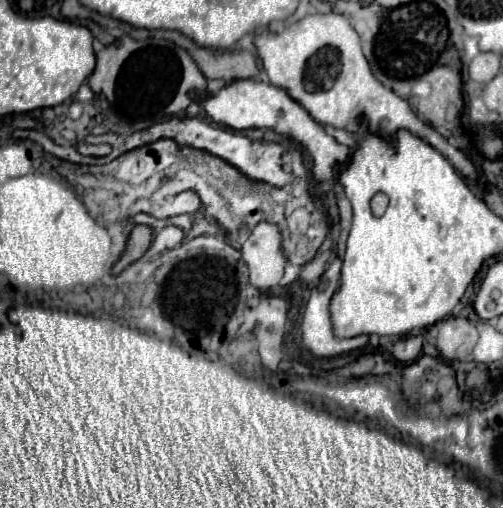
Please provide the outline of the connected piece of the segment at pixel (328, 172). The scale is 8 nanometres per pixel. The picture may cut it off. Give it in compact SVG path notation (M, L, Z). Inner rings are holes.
M239 78L227 82L217 94L211 94L199 100L201 108L213 122L229 126L233 130L247 130L247 128L271 128L279 134L287 134L293 142L299 144L305 152L313 156L313 176L319 184L321 192L329 192L335 182L335 164L343 164L349 158L349 148L337 144L331 136L325 134L323 126L317 124L311 114L289 96L287 90L273 86L269 82L261 82L257 78Z

